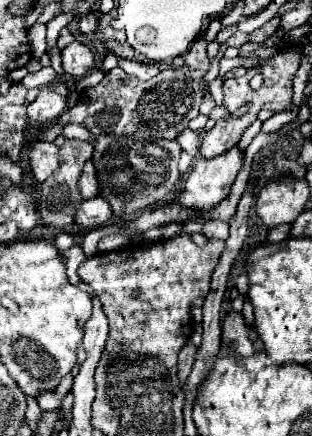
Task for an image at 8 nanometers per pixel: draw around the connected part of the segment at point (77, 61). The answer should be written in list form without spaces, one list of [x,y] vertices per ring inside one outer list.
[[[77,40],[61,50],[61,60],[63,60],[63,72],[71,76],[85,76],[95,66],[91,48]]]

